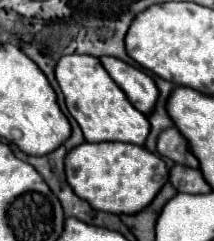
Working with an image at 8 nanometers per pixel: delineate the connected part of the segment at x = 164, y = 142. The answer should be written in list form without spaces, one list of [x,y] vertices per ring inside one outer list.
[[[168,127],[158,135],[158,143],[156,143],[156,151],[168,159],[172,159],[174,163],[182,163],[188,165],[192,169],[198,169],[198,159],[187,150],[187,141],[178,133],[176,127]]]

